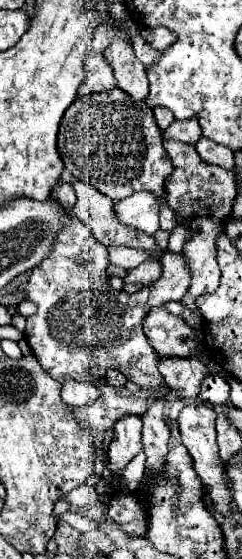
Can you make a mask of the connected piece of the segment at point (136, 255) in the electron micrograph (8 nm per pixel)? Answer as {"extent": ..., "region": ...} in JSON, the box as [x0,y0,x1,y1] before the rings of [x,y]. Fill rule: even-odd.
{"extent":[109,248,153,270],"region":[[[109,248],[109,256],[111,256],[113,266],[121,266],[127,270],[131,270],[131,268],[143,264],[145,260],[153,258],[151,252],[139,250],[139,248]]]}

